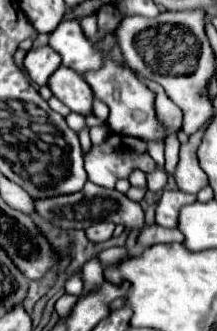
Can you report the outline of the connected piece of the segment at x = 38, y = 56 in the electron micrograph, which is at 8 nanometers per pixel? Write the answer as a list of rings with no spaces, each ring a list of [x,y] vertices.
[[[41,46],[41,48],[31,48],[25,54],[23,66],[29,74],[29,78],[39,84],[45,86],[47,78],[55,72],[55,68],[61,64],[59,54],[51,48],[51,46]]]

